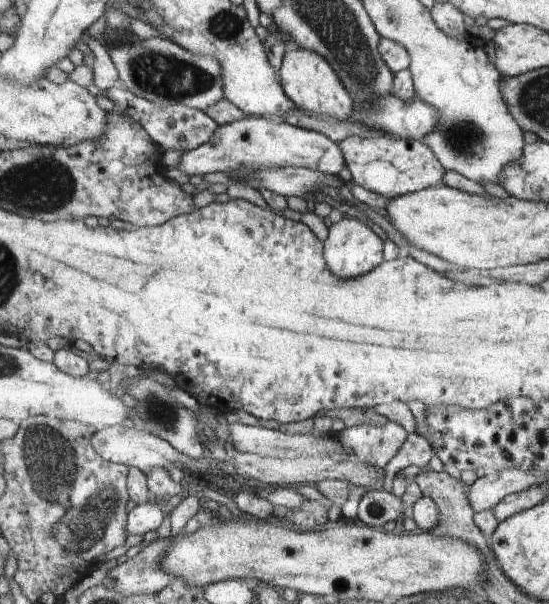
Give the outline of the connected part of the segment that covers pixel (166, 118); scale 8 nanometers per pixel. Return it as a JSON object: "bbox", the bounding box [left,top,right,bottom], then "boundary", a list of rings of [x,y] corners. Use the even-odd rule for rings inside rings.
{"bbox":[105,84,219,151],"boundary":[[[115,84],[105,91],[107,97],[113,102],[115,110],[140,122],[156,144],[163,147],[164,150],[169,150],[169,148],[183,151],[193,150],[204,142],[209,142],[219,126],[204,110],[182,104],[164,107],[141,98],[129,89],[121,88],[121,84]]]}

